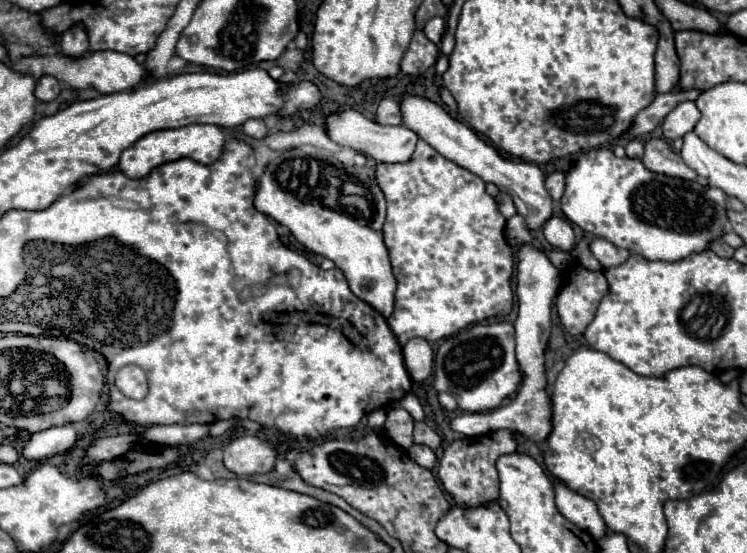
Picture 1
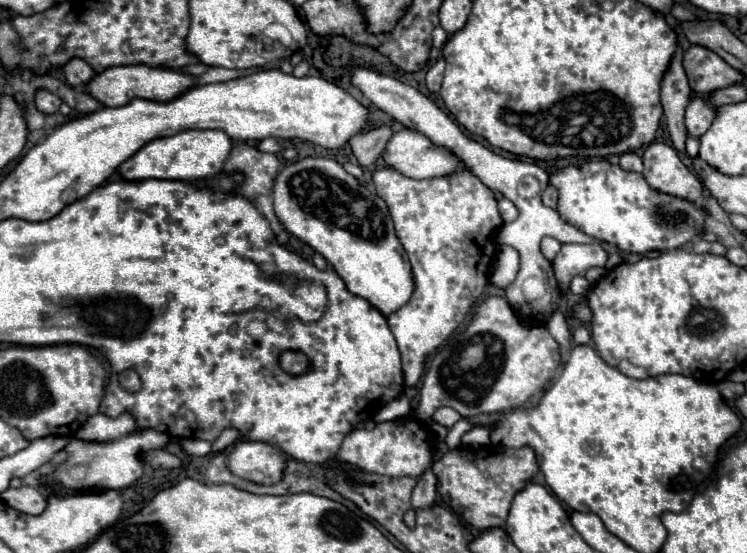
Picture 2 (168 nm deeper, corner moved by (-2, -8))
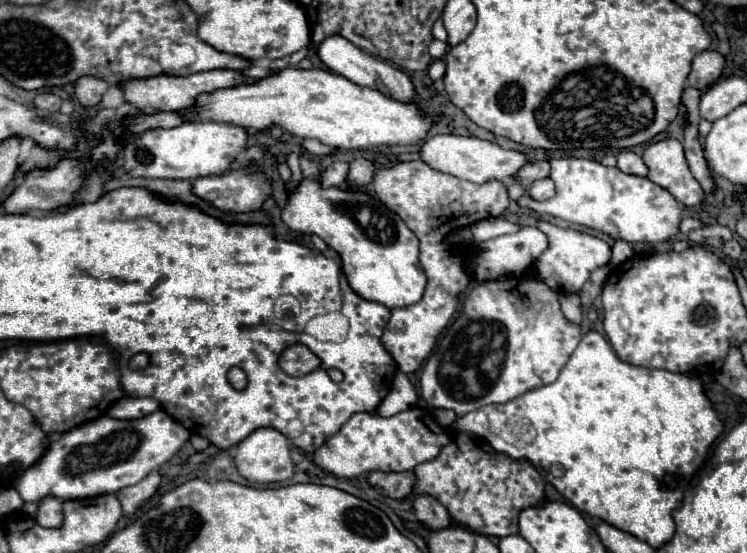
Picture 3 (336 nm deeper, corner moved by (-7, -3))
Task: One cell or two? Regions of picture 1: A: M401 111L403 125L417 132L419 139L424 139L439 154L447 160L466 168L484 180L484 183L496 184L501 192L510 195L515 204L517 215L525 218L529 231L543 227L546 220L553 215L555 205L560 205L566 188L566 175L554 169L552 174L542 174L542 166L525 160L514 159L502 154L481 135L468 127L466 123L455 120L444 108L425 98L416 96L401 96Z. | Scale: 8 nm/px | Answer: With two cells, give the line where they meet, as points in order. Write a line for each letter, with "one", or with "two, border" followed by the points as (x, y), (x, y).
A: two, border (546, 174), (544, 184), (554, 205)

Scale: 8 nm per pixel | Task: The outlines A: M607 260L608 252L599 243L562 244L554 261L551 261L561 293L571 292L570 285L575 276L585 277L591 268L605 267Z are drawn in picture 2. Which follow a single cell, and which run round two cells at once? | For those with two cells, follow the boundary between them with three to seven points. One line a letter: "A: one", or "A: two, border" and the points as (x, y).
A: one

